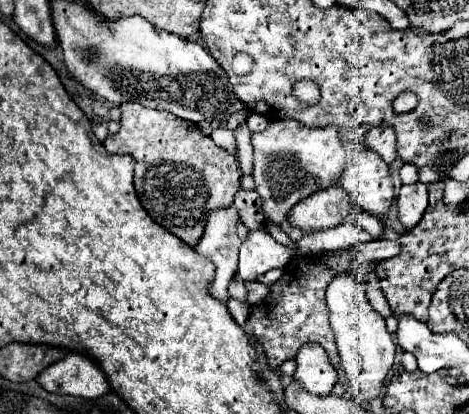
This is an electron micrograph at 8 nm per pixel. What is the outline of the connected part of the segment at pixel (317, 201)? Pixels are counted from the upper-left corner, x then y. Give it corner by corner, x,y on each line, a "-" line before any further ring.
339,185
315,191
307,199
299,201
291,213
289,221
299,229
331,229
343,223
343,219
353,211
353,199
341,191

